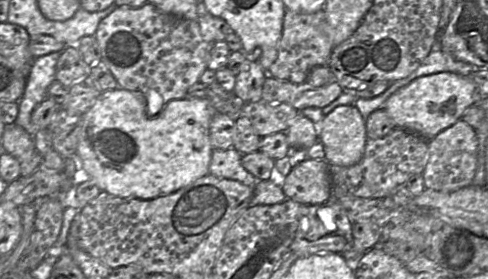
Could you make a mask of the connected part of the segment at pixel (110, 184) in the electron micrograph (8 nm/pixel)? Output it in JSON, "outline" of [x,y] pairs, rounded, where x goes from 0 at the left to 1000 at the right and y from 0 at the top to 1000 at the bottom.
{"outline":[[[250,315],[211,326],[197,369],[166,412],[158,552],[178,627],[209,685],[250,710],[316,713],[361,688],[428,624],[436,527],[428,455],[436,416],[451,401],[480,434],[492,416],[496,366],[480,333],[461,362],[432,366],[424,351],[371,351],[340,369],[314,419],[299,405],[299,344],[287,326]]]}

